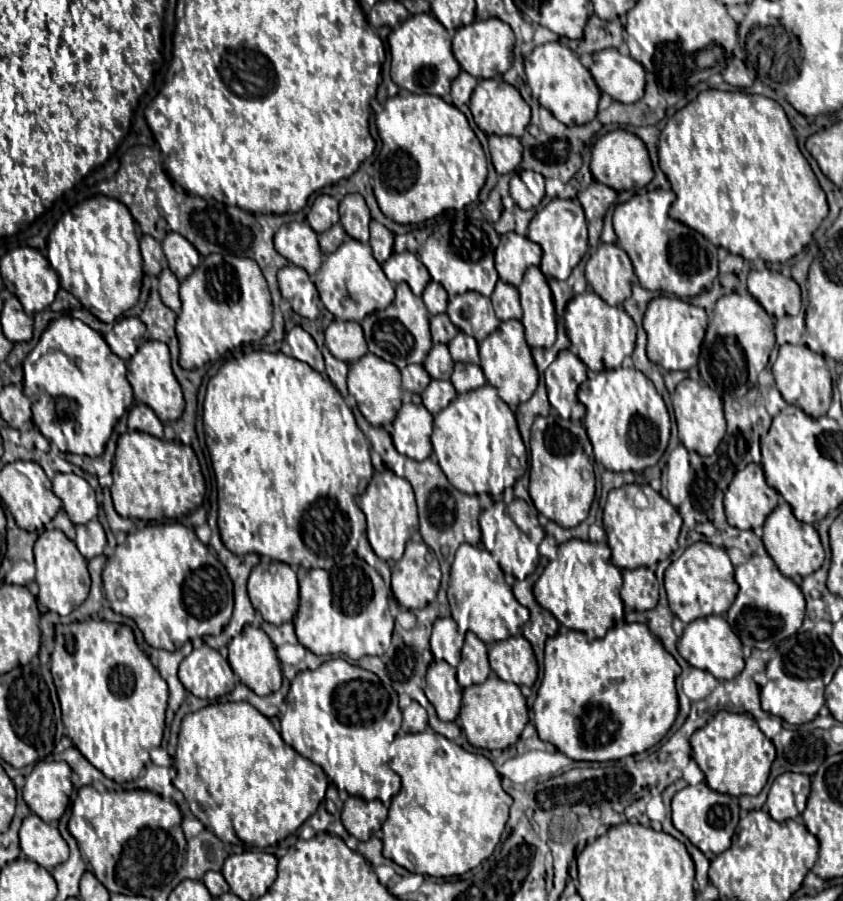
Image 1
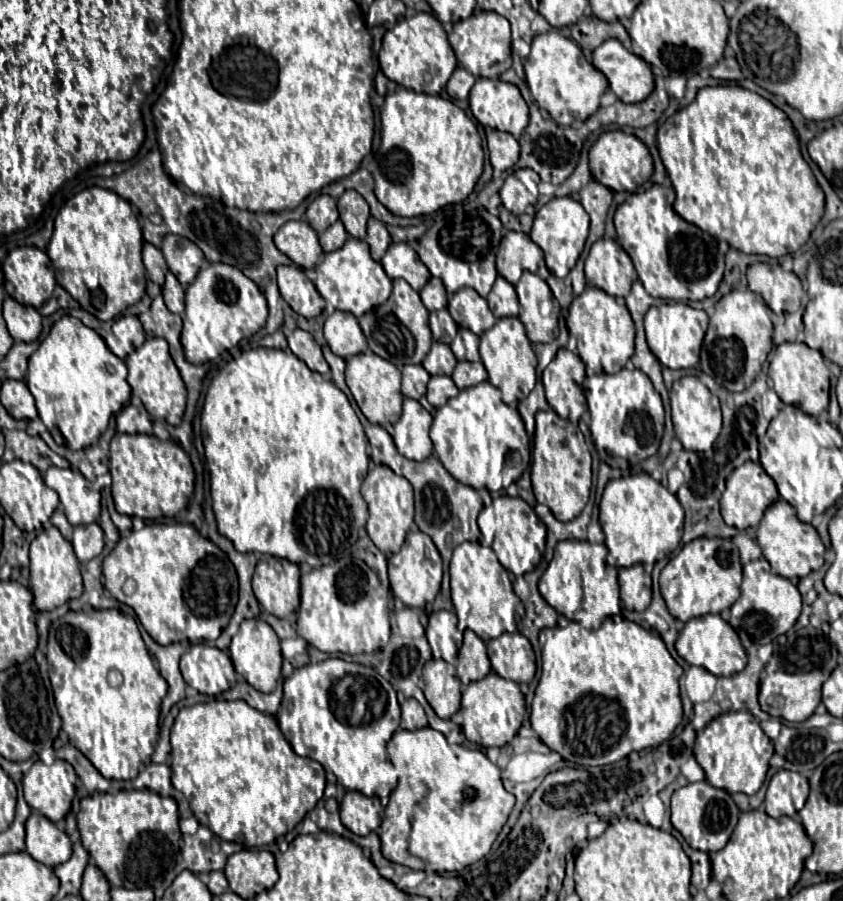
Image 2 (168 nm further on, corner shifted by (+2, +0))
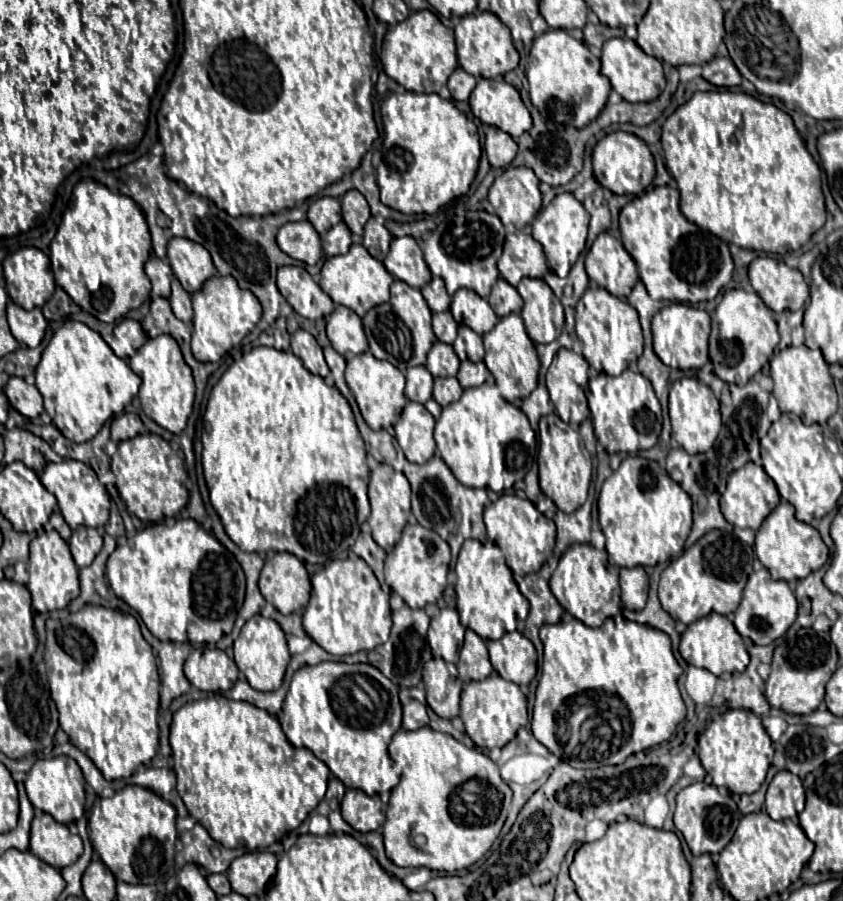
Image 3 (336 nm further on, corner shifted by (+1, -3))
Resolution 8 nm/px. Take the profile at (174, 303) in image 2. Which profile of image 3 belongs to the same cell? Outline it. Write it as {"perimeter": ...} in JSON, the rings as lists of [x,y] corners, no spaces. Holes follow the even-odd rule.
{"perimeter":[[[174,278],[172,280],[172,296],[170,296],[170,306],[172,312],[176,314],[178,320],[190,322],[192,320],[192,304],[190,304],[190,294],[180,286],[180,282]]]}

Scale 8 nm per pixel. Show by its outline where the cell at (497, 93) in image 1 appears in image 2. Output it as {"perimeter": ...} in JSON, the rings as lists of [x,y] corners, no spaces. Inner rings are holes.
{"perimeter":[[[479,77],[469,93],[473,117],[483,127],[493,127],[519,137],[529,123],[529,109],[519,89],[501,79]]]}

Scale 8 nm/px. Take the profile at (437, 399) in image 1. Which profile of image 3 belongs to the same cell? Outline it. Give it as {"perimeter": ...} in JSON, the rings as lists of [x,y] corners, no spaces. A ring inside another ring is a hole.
{"perimeter":[[[434,378],[434,394],[432,398],[444,408],[452,402],[456,402],[462,396],[462,386],[456,378]]]}

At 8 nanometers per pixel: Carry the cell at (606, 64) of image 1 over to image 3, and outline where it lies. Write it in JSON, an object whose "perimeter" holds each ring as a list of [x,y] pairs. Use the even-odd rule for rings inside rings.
{"perimeter":[[[610,38],[602,46],[602,74],[610,80],[612,88],[626,100],[626,102],[650,102],[660,96],[666,86],[662,62],[654,56],[648,56],[634,40],[626,38]]]}

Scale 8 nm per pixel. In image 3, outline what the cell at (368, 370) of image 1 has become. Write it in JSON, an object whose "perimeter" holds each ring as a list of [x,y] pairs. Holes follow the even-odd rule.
{"perimeter":[[[364,352],[364,354],[352,356],[348,360],[346,382],[358,402],[358,408],[360,408],[366,424],[372,430],[392,430],[392,426],[398,422],[398,416],[402,414],[402,408],[406,404],[404,374],[390,362],[374,358],[372,352]]]}

